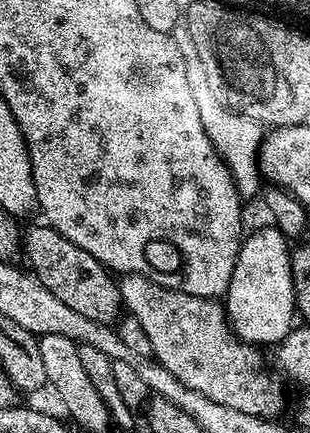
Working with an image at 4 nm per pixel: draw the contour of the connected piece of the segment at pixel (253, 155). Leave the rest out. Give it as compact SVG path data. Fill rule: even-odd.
M190 49L187 57L189 59L187 80L191 80L191 88L195 91L195 104L198 105L199 116L203 119L203 128L221 154L221 159L228 164L233 179L237 182L237 191L241 193L242 199L249 200L249 198L256 196L257 189L259 189L259 194L263 186L262 172L259 165L263 127L261 123L237 113L225 101L214 75L211 73L210 63L199 56L197 49ZM209 70L211 75L209 75Z

